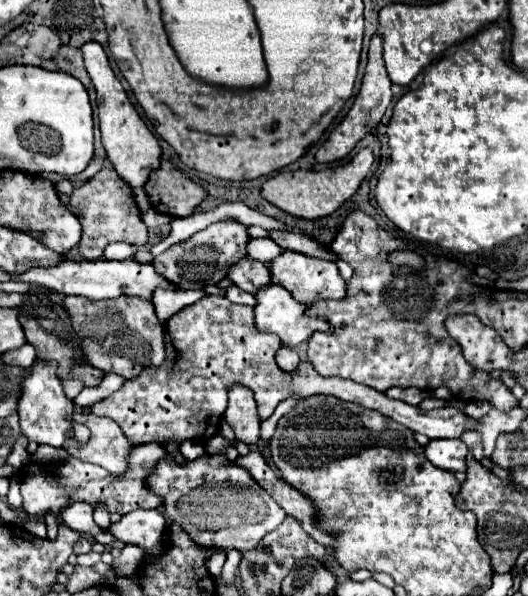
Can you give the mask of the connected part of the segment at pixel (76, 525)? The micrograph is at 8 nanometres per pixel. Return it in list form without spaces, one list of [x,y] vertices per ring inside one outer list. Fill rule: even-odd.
[[[73,502],[59,516],[63,518],[63,522],[69,528],[73,528],[77,532],[83,532],[83,534],[91,534],[95,538],[95,542],[101,542],[101,544],[113,546],[113,548],[123,548],[125,546],[123,542],[113,538],[111,534],[105,534],[105,530],[99,528],[93,522],[93,508],[87,502]]]

